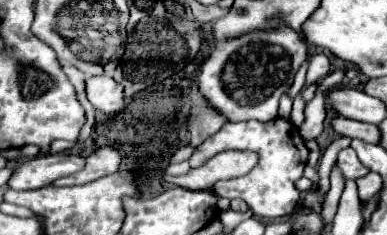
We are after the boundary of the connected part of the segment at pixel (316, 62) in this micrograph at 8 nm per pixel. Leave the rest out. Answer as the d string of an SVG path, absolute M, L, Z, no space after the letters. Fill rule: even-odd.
M313 56L309 65L308 65L308 71L306 74L306 81L305 86L302 88L301 92L303 92L310 84L316 81L316 79L319 79L320 77L326 76L329 70L326 72L323 70L323 67L325 66L326 59L324 56Z

